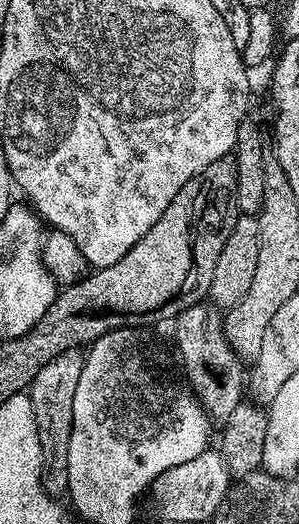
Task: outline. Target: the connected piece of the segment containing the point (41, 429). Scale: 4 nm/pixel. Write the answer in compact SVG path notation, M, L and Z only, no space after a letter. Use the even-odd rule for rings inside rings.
M81 349L65 350L57 354L30 382L28 393L32 412L36 416L36 436L40 436L42 453L42 486L51 496L66 494L68 484L68 440L72 440L72 403L76 397L76 384L86 359Z

